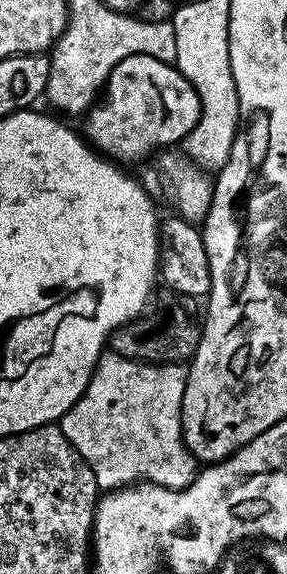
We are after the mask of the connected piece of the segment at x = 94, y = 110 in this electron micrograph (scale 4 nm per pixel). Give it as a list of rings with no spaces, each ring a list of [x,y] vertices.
[[[137,54],[129,55],[128,58],[121,60],[113,67],[112,73],[108,75],[106,86],[102,90],[101,96],[91,105],[89,112],[86,114],[87,119],[87,137],[104,153],[107,157],[112,157],[115,161],[139,161],[146,153],[154,154],[156,151],[162,150],[164,147],[175,147],[175,145],[184,140],[189,131],[193,131],[193,127],[197,123],[199,118],[199,100],[197,99],[197,91],[191,89],[191,84],[179,73],[179,70],[175,68],[174,64],[167,64],[165,62],[159,62],[155,58],[151,58],[149,55]]]

